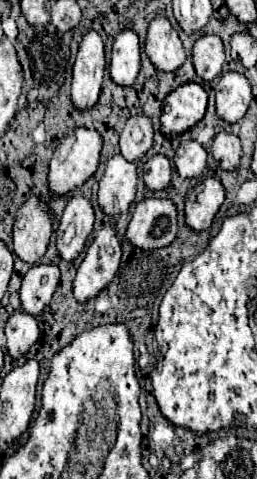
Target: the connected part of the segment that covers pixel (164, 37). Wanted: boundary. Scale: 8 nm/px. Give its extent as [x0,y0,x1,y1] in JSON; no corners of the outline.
[145,17,185,73]

